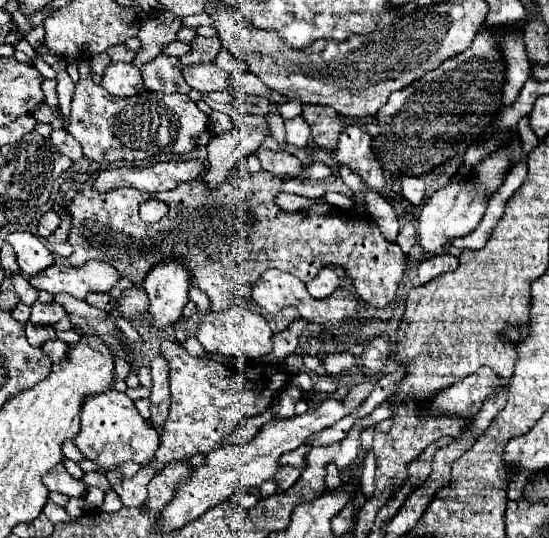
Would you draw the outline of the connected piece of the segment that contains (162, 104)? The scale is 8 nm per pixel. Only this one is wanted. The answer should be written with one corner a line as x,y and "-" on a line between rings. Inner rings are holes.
78,61
80,82
76,84
76,92
72,98
72,114
68,132
80,142
84,156
96,162
138,162
152,158
162,152
172,154
188,154
196,148
196,138
206,130
208,116
190,100
186,94
160,94
160,92
144,92
130,98
114,98
100,84
92,82
92,69
89,61

